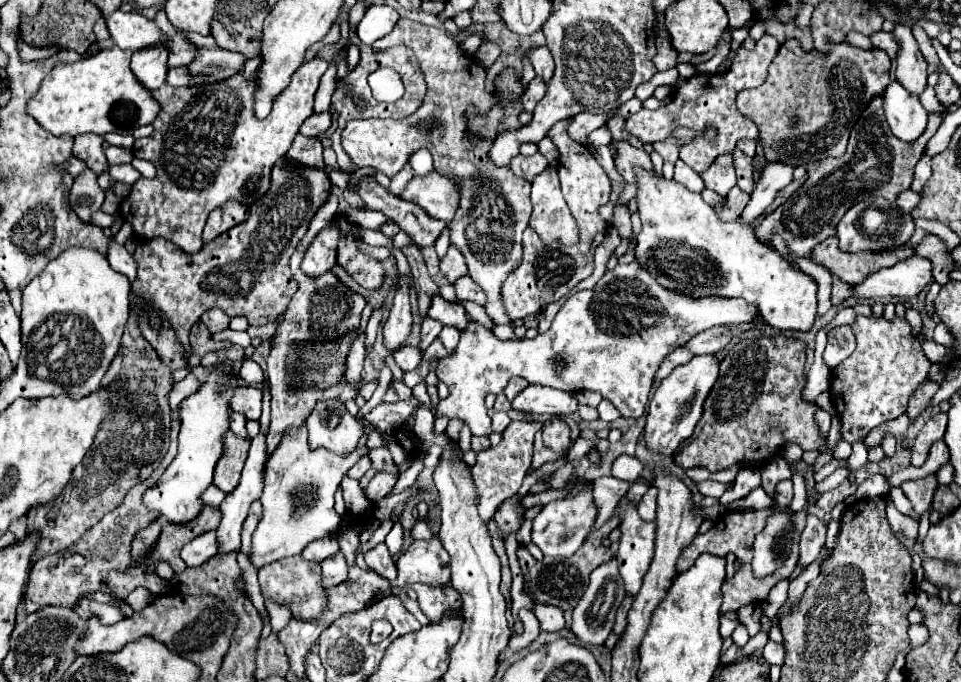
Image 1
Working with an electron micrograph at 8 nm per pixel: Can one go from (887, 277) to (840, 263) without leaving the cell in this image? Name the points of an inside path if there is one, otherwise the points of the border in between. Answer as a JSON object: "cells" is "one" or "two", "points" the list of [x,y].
{"cells":"two","points":[[853,285],[862,282],[870,274],[882,268],[893,266],[901,259],[910,258],[914,252]]}

